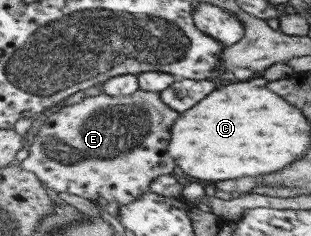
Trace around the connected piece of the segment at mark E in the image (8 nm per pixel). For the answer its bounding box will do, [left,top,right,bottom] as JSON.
[21,89,181,206]

